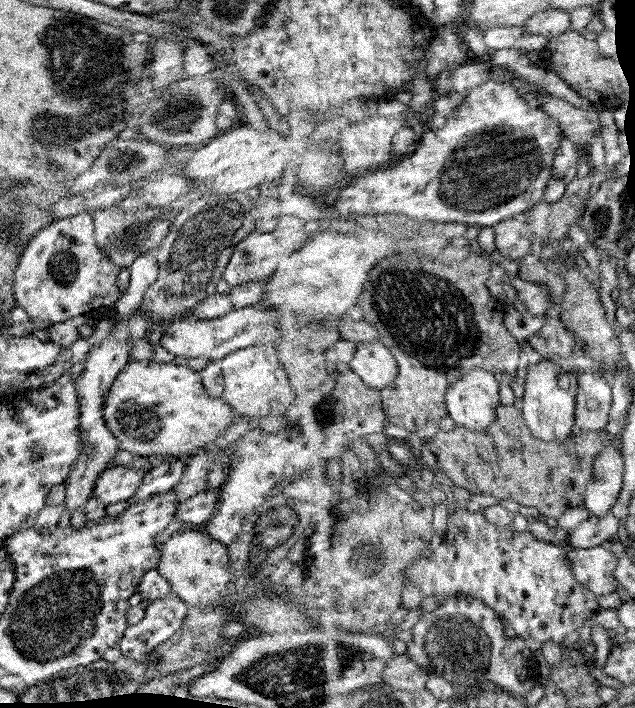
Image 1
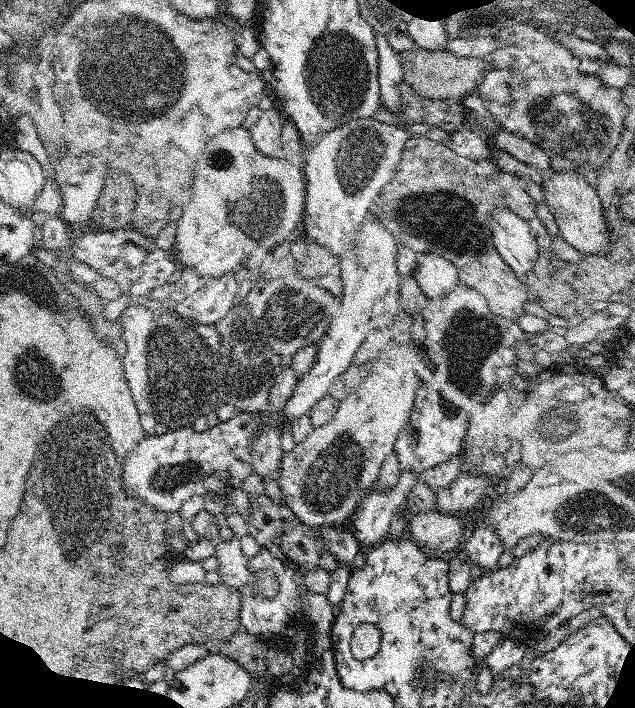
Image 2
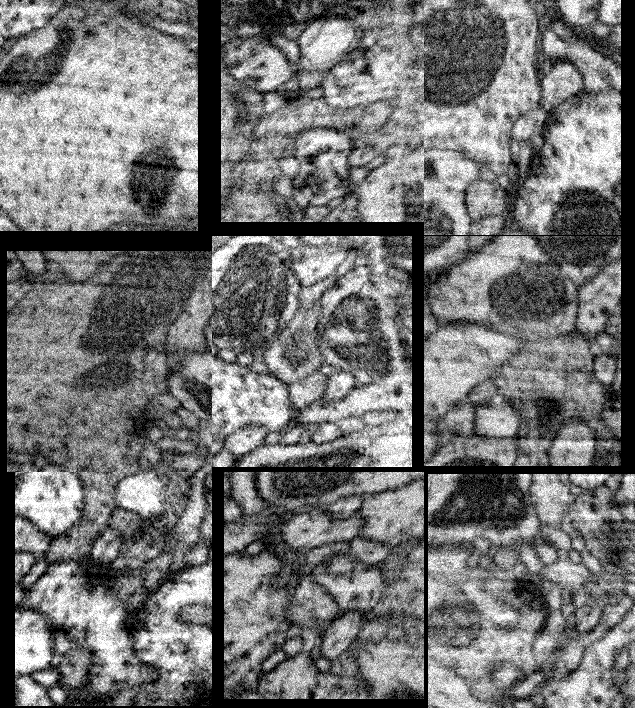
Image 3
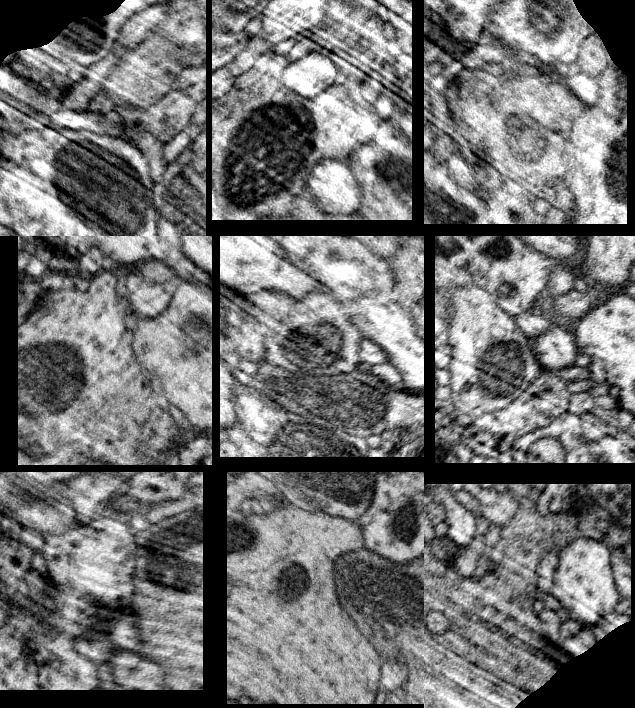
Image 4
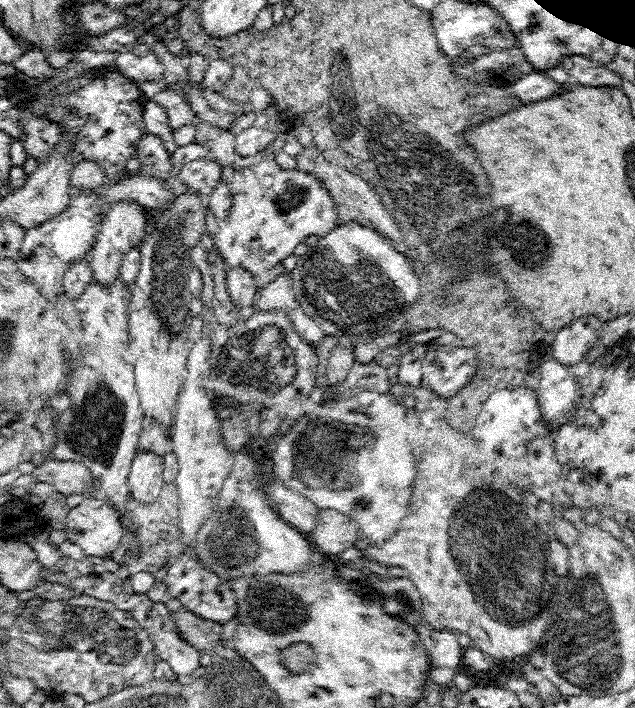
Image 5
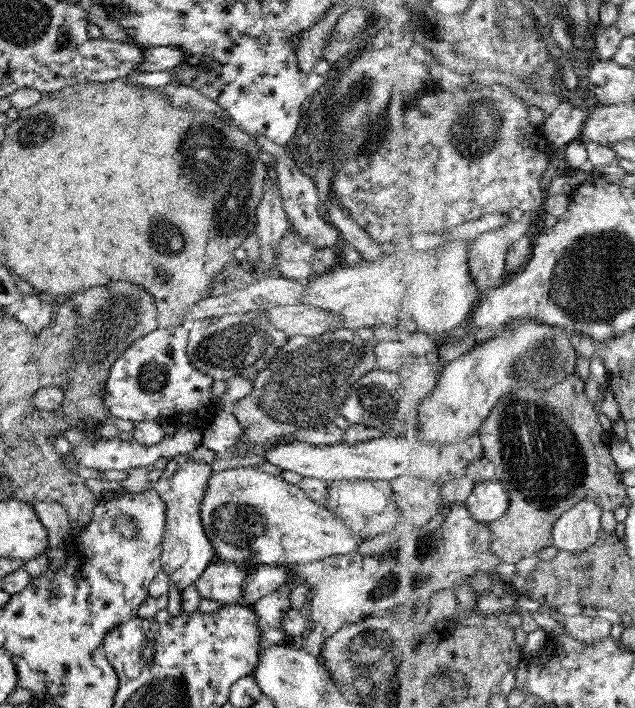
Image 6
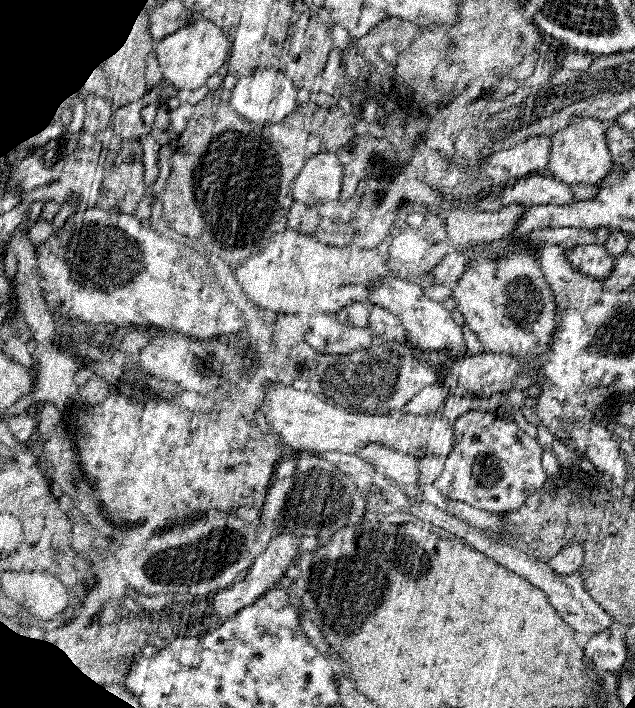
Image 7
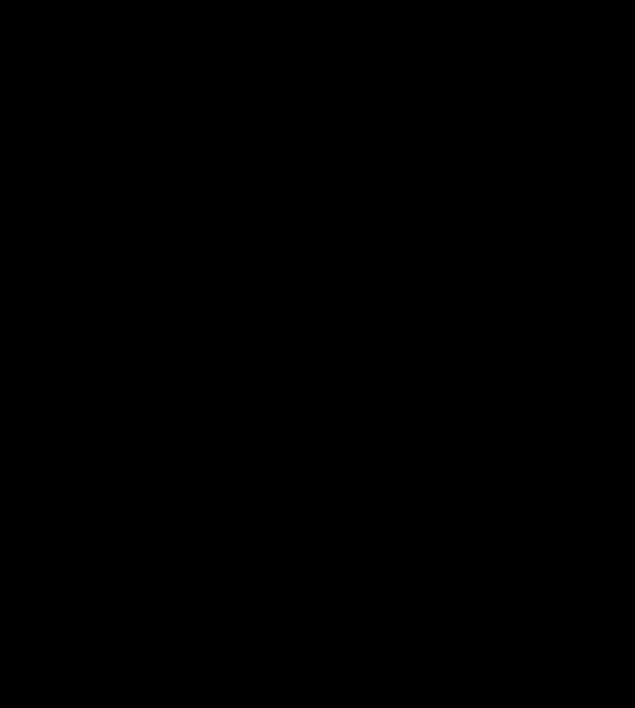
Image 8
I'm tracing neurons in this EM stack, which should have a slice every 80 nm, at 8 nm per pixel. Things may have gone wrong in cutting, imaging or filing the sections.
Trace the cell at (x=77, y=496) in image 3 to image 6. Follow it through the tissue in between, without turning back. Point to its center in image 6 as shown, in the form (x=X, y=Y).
(x=3, y=529)

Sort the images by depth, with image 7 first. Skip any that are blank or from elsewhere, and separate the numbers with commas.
7, 1, 6, 4, 2, 3, 5

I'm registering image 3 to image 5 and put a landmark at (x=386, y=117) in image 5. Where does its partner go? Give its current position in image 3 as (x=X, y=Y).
(x=102, y=336)

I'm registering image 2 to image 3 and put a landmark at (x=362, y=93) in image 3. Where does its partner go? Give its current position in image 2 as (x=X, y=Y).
(x=89, y=189)

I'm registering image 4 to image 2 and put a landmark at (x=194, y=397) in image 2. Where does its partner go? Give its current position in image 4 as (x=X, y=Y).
(x=348, y=451)

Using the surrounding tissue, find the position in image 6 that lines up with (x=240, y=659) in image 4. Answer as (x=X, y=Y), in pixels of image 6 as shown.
(x=117, y=121)

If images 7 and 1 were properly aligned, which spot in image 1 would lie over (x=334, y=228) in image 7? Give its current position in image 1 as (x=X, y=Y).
(x=320, y=340)

